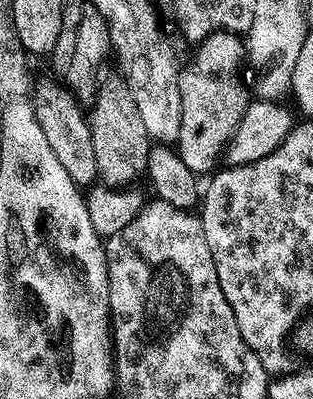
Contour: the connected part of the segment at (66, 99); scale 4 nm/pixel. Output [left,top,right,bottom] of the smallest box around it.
[32,77,97,185]

